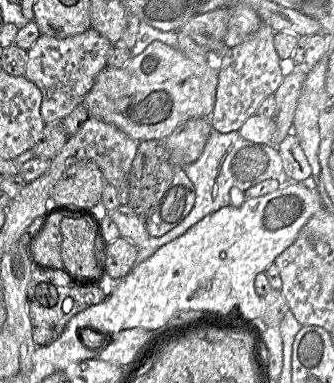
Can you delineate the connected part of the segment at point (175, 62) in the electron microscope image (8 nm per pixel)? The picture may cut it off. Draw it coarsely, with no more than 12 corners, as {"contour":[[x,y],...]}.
{"contour":[[159,40],[82,101],[136,141],[210,118],[215,61]]}

